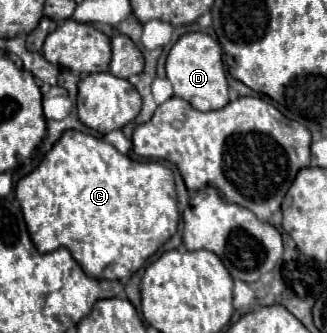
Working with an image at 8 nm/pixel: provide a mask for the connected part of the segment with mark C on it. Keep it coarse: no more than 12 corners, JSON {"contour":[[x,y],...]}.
{"contour":[[66,130],[18,180],[38,250],[130,278],[178,228],[172,170]]}

